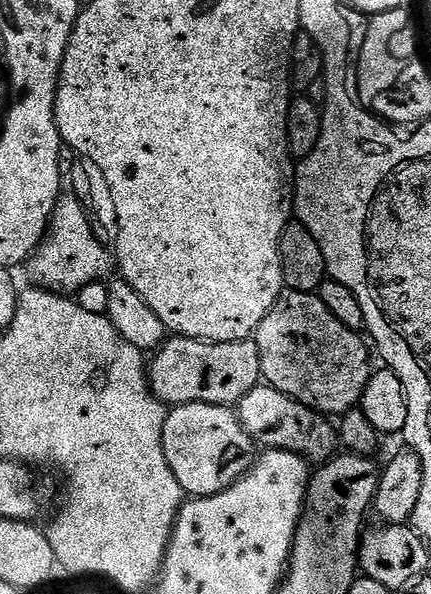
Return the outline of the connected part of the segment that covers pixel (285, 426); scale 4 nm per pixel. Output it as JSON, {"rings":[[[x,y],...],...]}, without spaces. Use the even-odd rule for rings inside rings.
{"rings":[[[267,384],[255,385],[241,399],[238,403],[238,416],[242,427],[252,436],[252,440],[264,449],[285,449],[297,453],[309,463],[330,461],[337,452],[338,429],[335,424],[331,425],[328,422],[331,420],[325,414],[306,407],[290,395],[273,389]]]}

